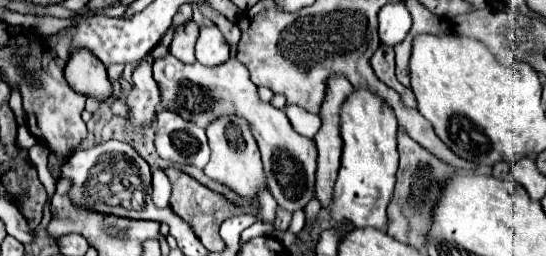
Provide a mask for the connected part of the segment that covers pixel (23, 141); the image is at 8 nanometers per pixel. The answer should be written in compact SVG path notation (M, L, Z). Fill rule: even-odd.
M23 125L23 127L19 127L19 137L17 137L17 145L21 147L21 149L31 149L33 145L37 143L37 139L31 135L31 131Z

